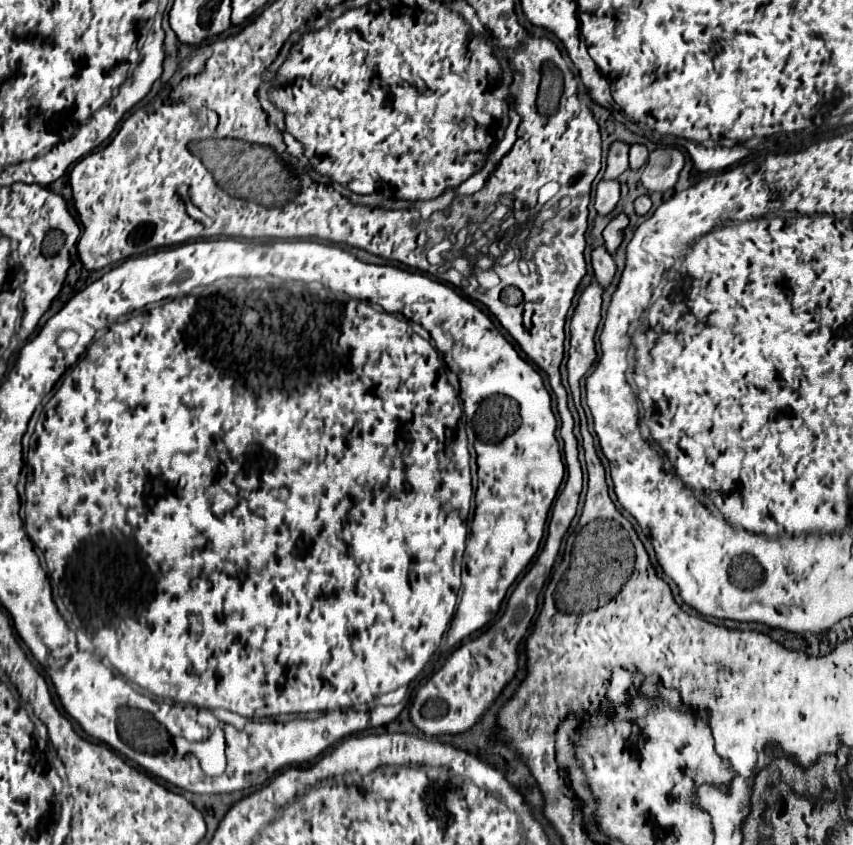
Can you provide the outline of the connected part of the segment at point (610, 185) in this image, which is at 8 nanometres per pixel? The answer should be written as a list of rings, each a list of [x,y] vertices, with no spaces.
[[[600,181],[598,189],[596,189],[596,199],[594,199],[596,211],[600,215],[610,215],[610,213],[614,213],[618,201],[620,201],[618,181]]]

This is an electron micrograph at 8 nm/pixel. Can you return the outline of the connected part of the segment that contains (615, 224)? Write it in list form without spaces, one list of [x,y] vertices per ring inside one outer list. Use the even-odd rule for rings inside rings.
[[[624,213],[616,215],[610,225],[604,229],[604,241],[606,241],[606,251],[610,251],[610,255],[616,255],[620,243],[622,243],[622,237],[624,237],[624,229],[628,227],[628,217]]]

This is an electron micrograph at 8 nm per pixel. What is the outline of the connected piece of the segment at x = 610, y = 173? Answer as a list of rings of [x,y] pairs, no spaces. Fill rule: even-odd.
[[[620,141],[612,143],[604,179],[618,179],[626,169],[628,169],[628,145],[620,143]]]

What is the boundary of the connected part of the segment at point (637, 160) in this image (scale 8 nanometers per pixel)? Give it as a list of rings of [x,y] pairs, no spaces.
[[[644,145],[630,147],[630,169],[640,169],[648,161],[648,151]]]

